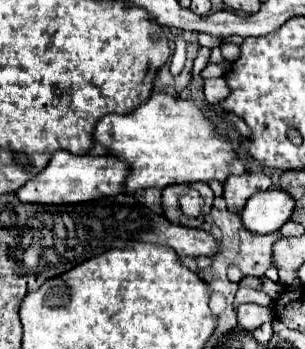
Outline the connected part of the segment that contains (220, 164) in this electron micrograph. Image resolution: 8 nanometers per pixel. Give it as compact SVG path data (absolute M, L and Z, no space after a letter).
M153 92L145 104L131 114L107 114L95 124L93 140L105 146L107 154L119 156L127 164L125 192L135 194L145 188L167 188L171 184L207 182L211 178L225 182L231 174L247 172L235 150L223 134L201 114L195 102Z

